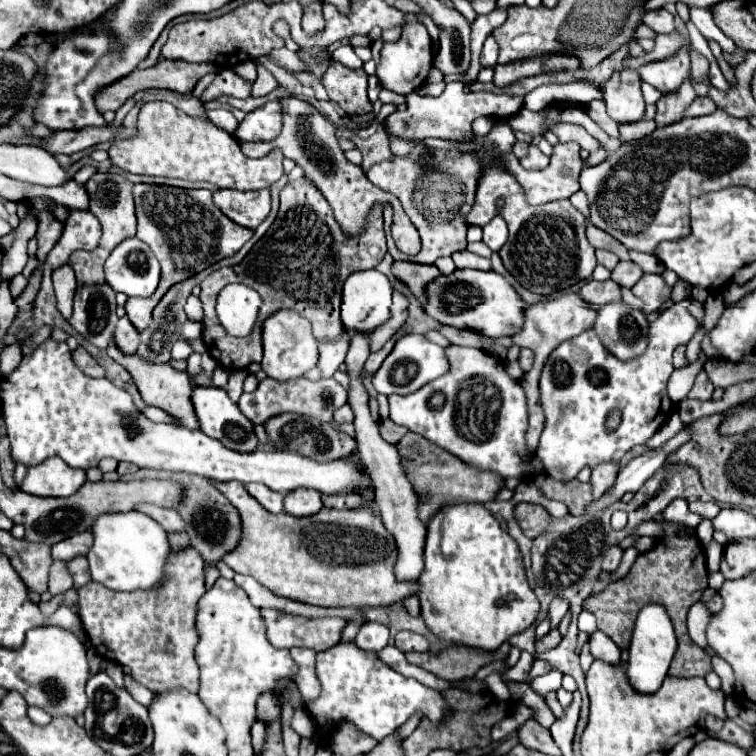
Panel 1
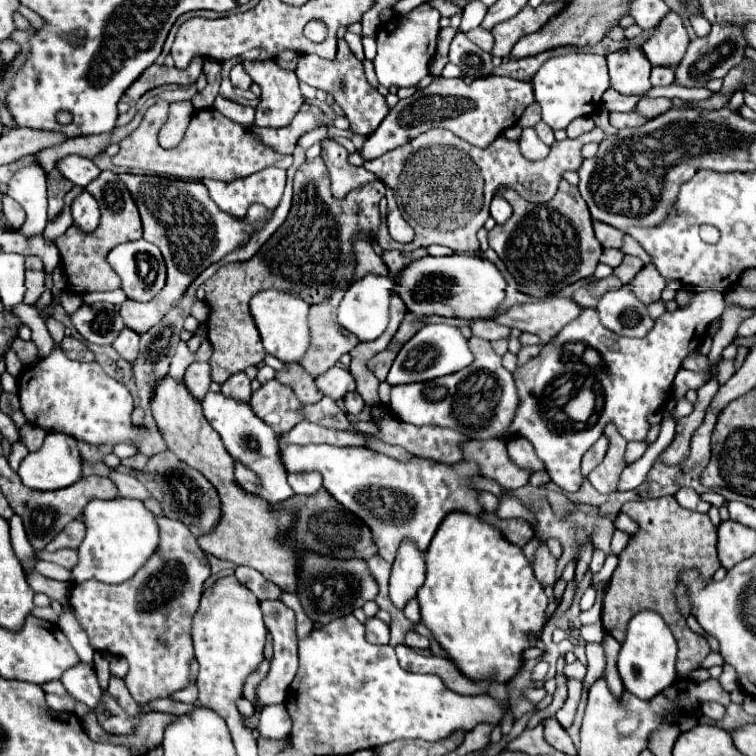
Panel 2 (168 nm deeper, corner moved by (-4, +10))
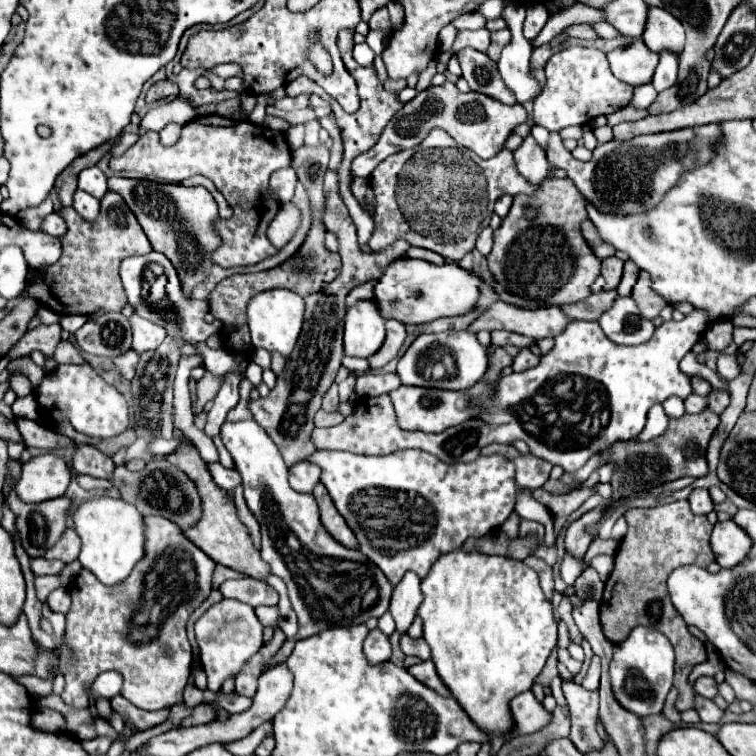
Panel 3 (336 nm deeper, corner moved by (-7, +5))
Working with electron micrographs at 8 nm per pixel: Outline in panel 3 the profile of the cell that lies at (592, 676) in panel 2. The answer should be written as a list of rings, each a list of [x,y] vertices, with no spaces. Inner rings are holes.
[[[565,682],[563,694],[571,712],[571,742],[585,754],[589,748],[599,746],[601,738],[595,730],[599,720],[599,694],[589,692],[577,684]]]

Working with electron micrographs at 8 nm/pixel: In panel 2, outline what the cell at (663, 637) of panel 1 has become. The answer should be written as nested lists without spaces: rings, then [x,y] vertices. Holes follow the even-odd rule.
[[[654,611],[636,613],[628,623],[626,639],[618,653],[618,671],[622,677],[624,689],[644,701],[662,693],[668,685],[676,681],[676,669],[674,669],[676,651],[678,651],[676,639],[658,613]]]

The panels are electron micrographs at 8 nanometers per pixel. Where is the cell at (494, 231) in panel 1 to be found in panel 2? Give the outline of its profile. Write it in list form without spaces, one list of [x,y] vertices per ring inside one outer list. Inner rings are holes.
[[[496,195],[494,199],[492,199],[492,205],[490,205],[490,215],[496,219],[496,223],[506,223],[508,219],[510,219],[510,215],[512,215],[512,207],[510,207],[510,203],[504,199],[504,197],[500,197],[500,195]]]

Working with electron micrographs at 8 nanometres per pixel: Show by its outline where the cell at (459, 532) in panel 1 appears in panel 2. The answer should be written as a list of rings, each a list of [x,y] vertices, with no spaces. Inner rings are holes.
[[[452,513],[438,527],[428,551],[424,553],[424,561],[426,581],[418,591],[422,623],[430,629],[432,637],[448,653],[448,659],[464,675],[474,681],[510,683],[524,665],[522,653],[530,647],[536,647],[536,641],[532,639],[542,635],[542,629],[548,621],[548,597],[536,581],[522,549],[508,543],[496,527],[484,523],[480,517]]]

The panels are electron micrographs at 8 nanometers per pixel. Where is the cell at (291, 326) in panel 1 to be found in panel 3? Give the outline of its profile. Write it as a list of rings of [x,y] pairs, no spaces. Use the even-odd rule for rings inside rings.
[[[265,290],[259,292],[249,300],[247,306],[247,316],[249,316],[249,328],[251,328],[251,338],[257,348],[265,348],[269,352],[279,352],[285,358],[293,352],[295,342],[301,334],[303,326],[303,312],[305,312],[305,302],[299,298],[299,294],[291,290]]]

